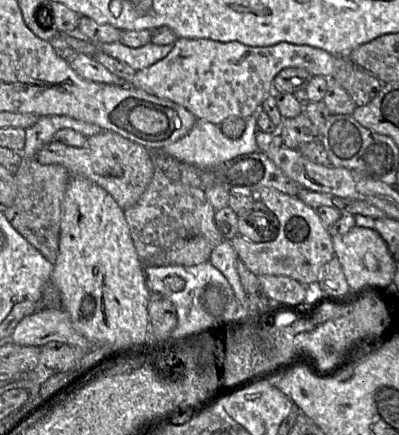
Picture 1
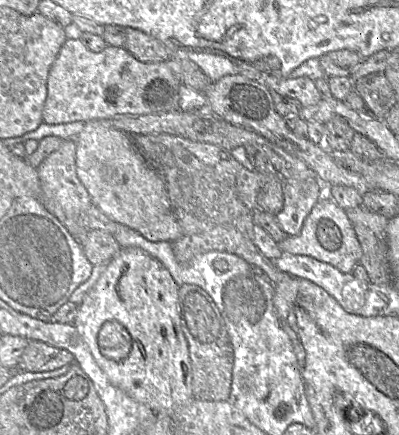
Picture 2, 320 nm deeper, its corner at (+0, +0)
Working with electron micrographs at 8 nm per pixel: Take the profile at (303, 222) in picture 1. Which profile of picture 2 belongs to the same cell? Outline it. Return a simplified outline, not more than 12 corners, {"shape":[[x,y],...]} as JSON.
{"shape":[[327,195],[282,252],[307,255],[344,274],[362,248],[346,211]]}

